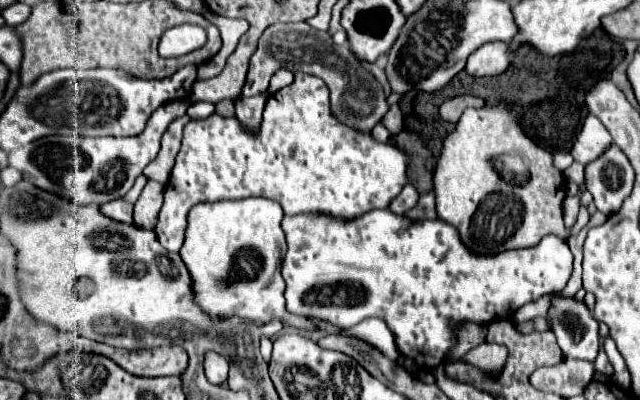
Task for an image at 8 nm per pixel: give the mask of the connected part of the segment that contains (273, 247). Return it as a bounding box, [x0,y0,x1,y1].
[179,199,317,333]

